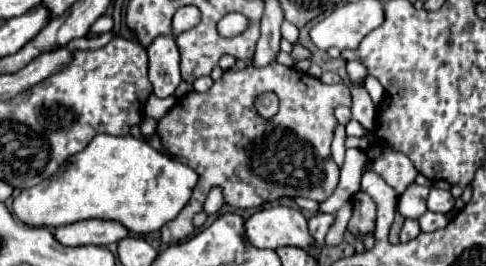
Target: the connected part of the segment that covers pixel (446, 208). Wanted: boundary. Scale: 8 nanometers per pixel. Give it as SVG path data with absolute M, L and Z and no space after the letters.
M436 186L430 188L430 194L428 194L428 210L430 212L442 212L442 214L448 214L452 208L454 208L454 198L448 190L440 190Z

